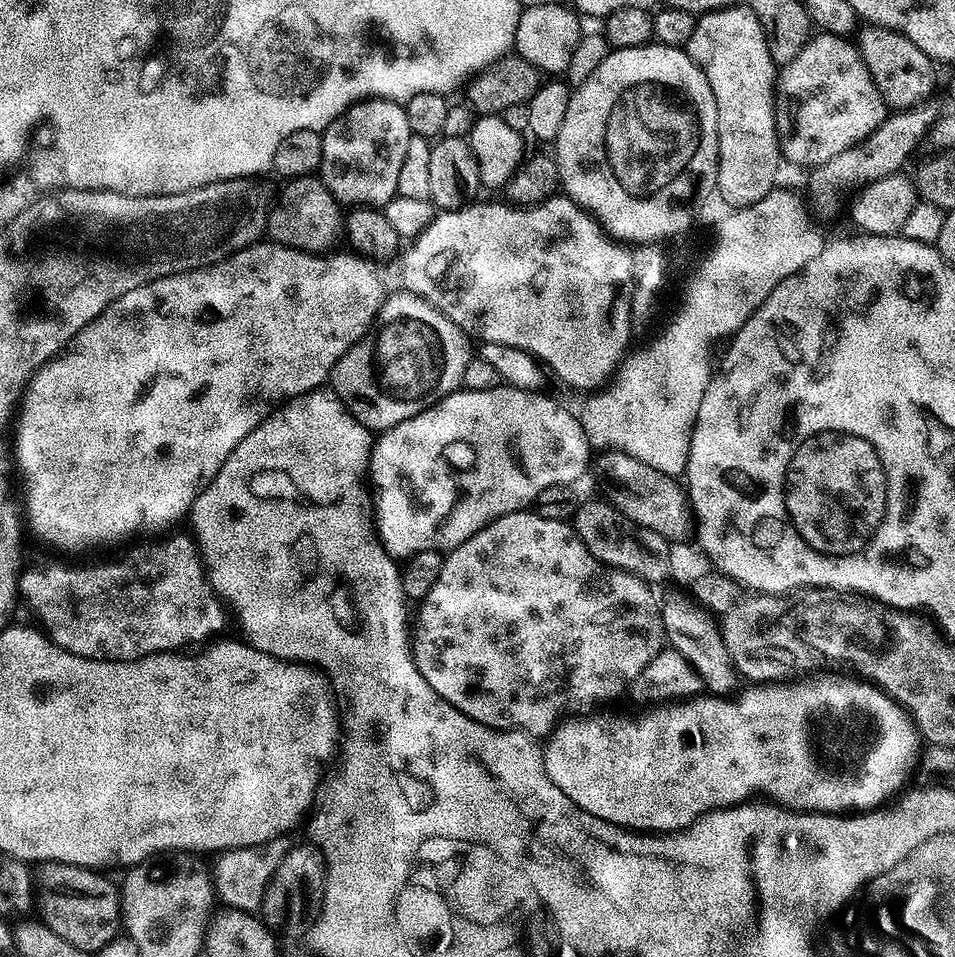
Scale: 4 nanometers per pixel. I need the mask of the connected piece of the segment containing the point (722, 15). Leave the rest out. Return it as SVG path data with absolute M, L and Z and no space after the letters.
M747 6L716 8L703 13L690 34L686 49L688 56L706 74L710 90L714 90L714 102L718 106L718 174L716 192L733 209L748 208L754 202L762 202L766 194L777 187L776 175L782 165L780 139L776 133L776 82L778 66L770 58L768 43L758 18Z

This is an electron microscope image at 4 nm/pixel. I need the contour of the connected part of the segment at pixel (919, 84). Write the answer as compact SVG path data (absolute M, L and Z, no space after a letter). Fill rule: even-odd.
M864 22L855 33L854 43L866 62L866 70L870 70L870 78L874 78L874 86L878 86L878 94L882 94L889 109L910 108L931 97L928 95L936 88L937 65L929 56L922 54L910 38L886 26Z

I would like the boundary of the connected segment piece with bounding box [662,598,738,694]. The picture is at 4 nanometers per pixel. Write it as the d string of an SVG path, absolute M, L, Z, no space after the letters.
M688 598L674 601L669 608L663 609L662 615L667 643L679 652L682 658L686 658L688 667L693 668L700 675L701 685L705 689L709 688L712 691L709 693L712 694L734 691L736 680L738 681L736 663L730 658L730 650L726 650L726 642L720 634L719 627L714 623L713 617Z

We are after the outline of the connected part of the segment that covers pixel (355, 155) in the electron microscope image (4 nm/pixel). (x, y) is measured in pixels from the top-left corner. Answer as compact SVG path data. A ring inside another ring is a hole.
M369 98L367 100L358 100L352 104L338 117L334 122L330 122L330 126L325 128L322 133L322 162L320 163L319 179L323 180L324 184L330 190L330 194L335 200L340 201L344 206L367 206L369 208L383 209L386 202L390 202L390 198L394 198L398 190L398 173L406 155L406 149L412 137L410 130L410 122L406 122L406 110L404 104L394 100L382 100L379 98Z

